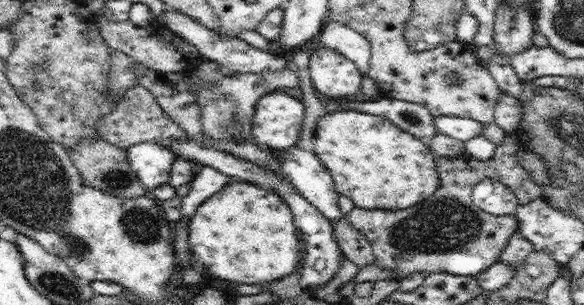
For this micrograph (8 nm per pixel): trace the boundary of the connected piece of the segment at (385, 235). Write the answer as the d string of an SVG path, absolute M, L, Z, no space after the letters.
M512 133L506 136L502 146L495 148L492 159L480 161L466 152L456 157L436 156L440 187L436 192L408 209L396 211L361 209L354 207L346 217L348 223L364 237L372 247L376 266L396 271L395 280L402 281L413 273L444 272L454 275L475 276L497 263L508 240L519 230L514 215L490 215L472 204L472 191L480 181L491 178L508 186L518 199L518 205L527 205L542 196L540 188L530 174L520 165L518 151L525 151Z

